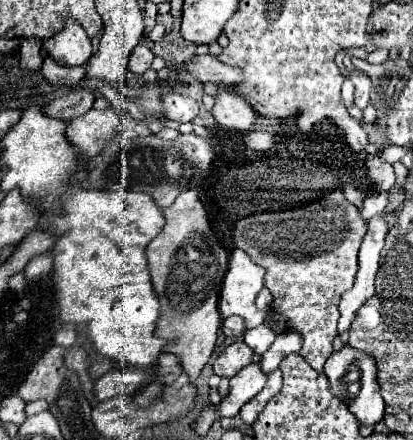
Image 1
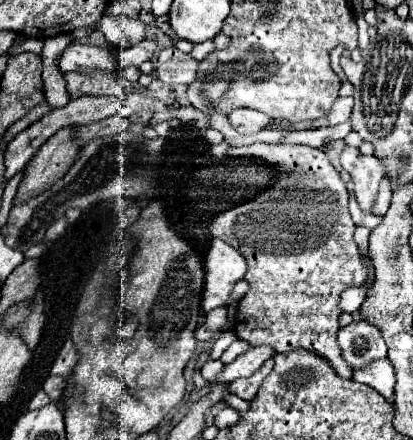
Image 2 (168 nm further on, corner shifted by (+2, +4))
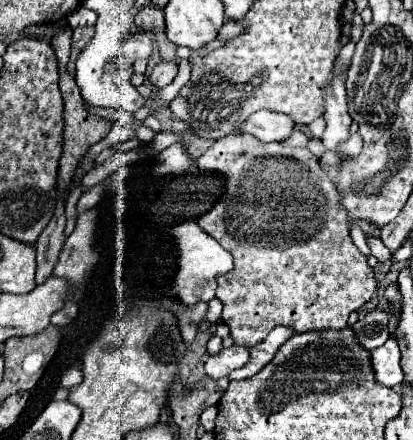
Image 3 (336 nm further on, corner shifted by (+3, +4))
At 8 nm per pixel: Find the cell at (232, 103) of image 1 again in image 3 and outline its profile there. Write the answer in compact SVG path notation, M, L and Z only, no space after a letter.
M258 110L256 114L250 114L250 118L244 122L244 126L240 126L240 130L256 136L260 142L278 142L286 140L296 130L296 122L278 112Z

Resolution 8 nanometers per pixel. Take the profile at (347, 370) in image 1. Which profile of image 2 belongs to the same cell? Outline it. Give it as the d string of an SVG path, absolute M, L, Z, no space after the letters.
M361 320L341 328L337 334L337 342L341 348L341 356L353 372L365 368L371 362L387 358L387 346L381 338L379 328Z

